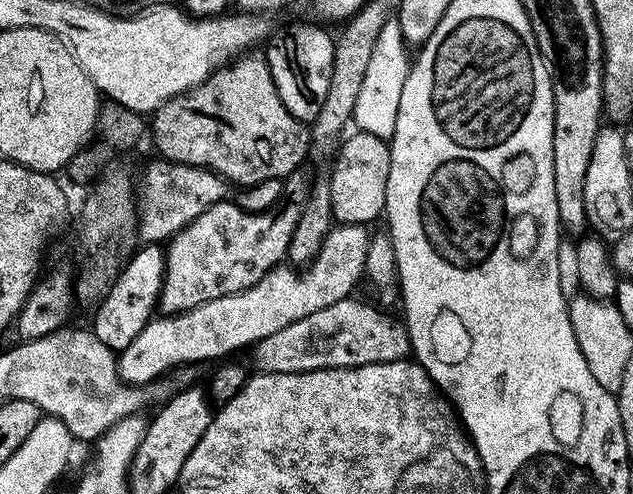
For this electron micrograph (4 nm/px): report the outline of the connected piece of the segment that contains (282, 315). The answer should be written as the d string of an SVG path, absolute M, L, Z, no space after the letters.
M334 225L323 240L322 247L319 248L313 262L300 272L292 265L282 264L267 272L263 280L251 284L251 288L243 292L219 296L215 300L199 304L185 314L154 317L153 321L145 325L143 332L139 332L139 336L135 336L135 340L131 340L131 344L127 344L127 348L120 351L117 358L117 373L121 375L121 381L141 388L144 387L144 382L155 381L160 374L165 373L172 366L181 366L184 362L205 362L208 358L228 359L236 355L233 354L236 350L241 350L244 346L244 350L252 348L264 337L274 335L281 328L286 328L287 325L294 324L295 321L302 320L313 312L319 312L320 309L327 308L336 301L350 297L354 293L353 289L356 288L357 281L362 281L365 273L367 248L371 237L370 231L367 231L365 226Z

